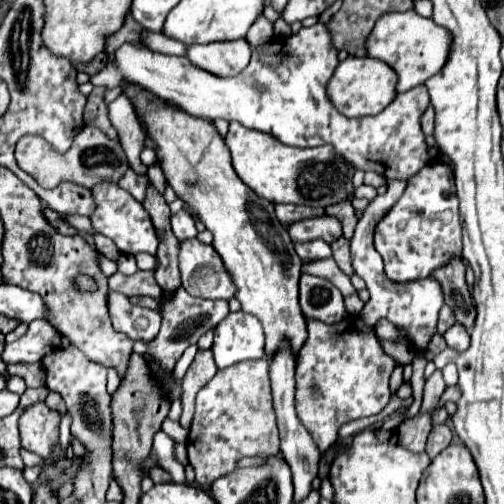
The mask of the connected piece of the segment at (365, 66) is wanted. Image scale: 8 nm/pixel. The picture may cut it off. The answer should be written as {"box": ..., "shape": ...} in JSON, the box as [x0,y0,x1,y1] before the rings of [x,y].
{"box":[328,56,398,118],"shape":[[[348,56],[344,62],[338,64],[334,76],[328,82],[328,98],[332,100],[336,110],[340,114],[346,114],[348,118],[372,116],[382,112],[396,98],[396,82],[398,76],[390,66],[386,66],[386,62],[374,60],[370,56]]]}

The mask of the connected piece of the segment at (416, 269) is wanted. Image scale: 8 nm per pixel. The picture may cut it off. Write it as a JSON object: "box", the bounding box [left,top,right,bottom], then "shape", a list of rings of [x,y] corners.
{"box":[374,164,462,282],"shape":[[[428,164],[410,178],[400,200],[378,222],[374,248],[384,258],[384,272],[392,282],[426,278],[434,268],[444,266],[450,256],[462,252],[458,198],[454,194],[454,178],[448,164]]]}

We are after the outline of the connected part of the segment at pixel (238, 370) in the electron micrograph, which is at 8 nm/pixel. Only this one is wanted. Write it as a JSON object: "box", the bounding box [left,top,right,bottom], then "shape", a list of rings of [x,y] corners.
{"box":[186,360,280,488],"shape":[[[246,360],[230,368],[222,368],[216,376],[196,394],[196,414],[186,442],[188,460],[196,472],[196,484],[208,488],[220,476],[236,468],[236,460],[244,456],[264,454],[274,456],[280,452],[276,416],[270,396],[268,362]]]}

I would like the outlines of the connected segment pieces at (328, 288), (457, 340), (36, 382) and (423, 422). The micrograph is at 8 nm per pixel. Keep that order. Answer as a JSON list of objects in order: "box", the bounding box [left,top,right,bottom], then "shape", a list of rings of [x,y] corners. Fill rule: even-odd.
[{"box":[300,274,346,324],"shape":[[[310,274],[300,276],[300,308],[306,318],[322,320],[326,324],[340,322],[346,316],[340,290],[328,280]]]},{"box":[444,322,470,352],"shape":[[[458,322],[444,332],[444,340],[446,340],[446,344],[448,344],[450,348],[460,350],[460,352],[470,346],[470,334],[468,334],[466,328],[464,328],[462,324],[458,324]]]},{"box":[8,364,46,388],"shape":[[[18,364],[18,366],[8,366],[10,374],[22,376],[26,380],[28,388],[38,388],[46,384],[46,374],[42,370],[42,366],[38,364]]]},{"box":[398,414,432,454],"shape":[[[418,414],[410,420],[406,420],[400,428],[398,428],[398,444],[414,454],[424,452],[424,444],[426,444],[426,436],[432,430],[432,422],[430,422],[430,414]]]}]

